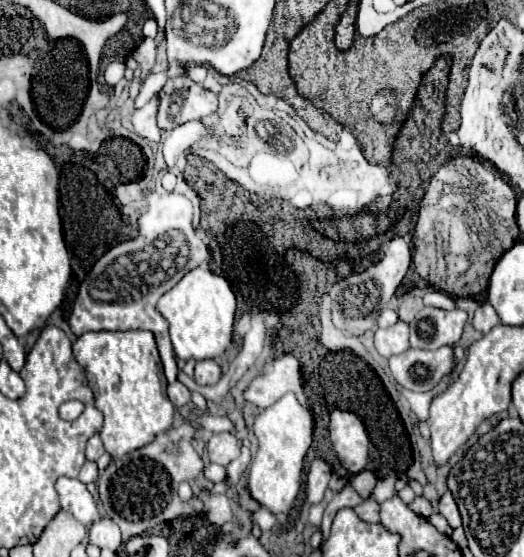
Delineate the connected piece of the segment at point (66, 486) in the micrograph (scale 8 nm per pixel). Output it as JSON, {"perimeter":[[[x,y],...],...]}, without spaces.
{"perimeter":[[[62,476],[56,480],[56,492],[60,498],[62,510],[72,514],[84,526],[90,526],[100,518],[92,494],[88,492],[86,484],[82,484],[80,480]]]}

